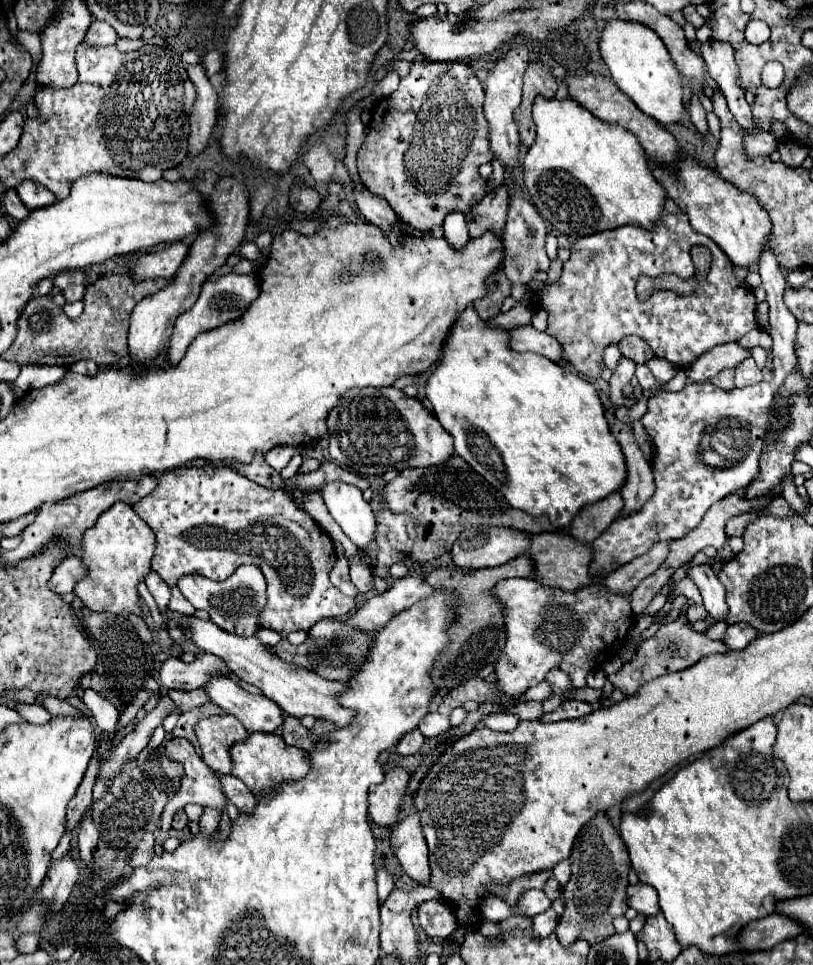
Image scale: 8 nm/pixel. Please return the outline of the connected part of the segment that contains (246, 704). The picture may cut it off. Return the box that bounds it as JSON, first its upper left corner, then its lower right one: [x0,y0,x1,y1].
[206,675,284,733]

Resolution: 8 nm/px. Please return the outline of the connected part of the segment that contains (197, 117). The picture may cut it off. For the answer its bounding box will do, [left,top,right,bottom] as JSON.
[186,65,218,157]

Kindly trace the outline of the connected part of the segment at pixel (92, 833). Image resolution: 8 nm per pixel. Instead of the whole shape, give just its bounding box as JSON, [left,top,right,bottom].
[78,815,96,871]

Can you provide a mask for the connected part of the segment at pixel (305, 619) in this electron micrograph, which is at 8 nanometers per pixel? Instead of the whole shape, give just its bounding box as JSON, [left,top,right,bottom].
[132,465,356,637]

